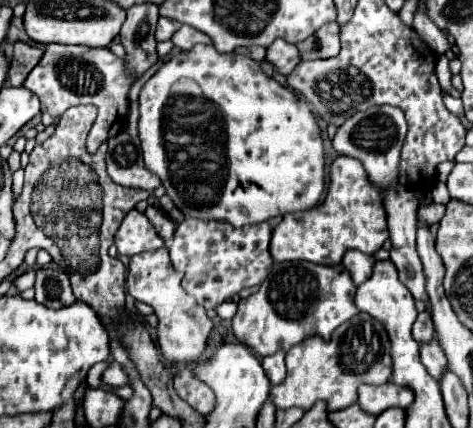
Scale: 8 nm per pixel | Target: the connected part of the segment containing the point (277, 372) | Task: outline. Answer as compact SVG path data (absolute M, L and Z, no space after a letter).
M281 353L269 355L269 357L265 357L265 359L261 361L261 365L263 365L263 369L265 369L265 373L267 373L267 377L269 377L269 381L271 381L273 387L279 385L279 383L283 383L283 379L285 379L285 375L287 375L285 355L281 355Z

